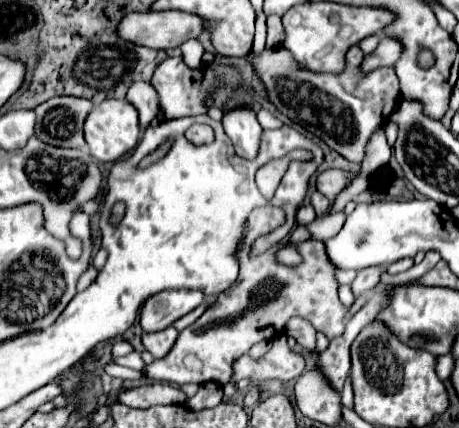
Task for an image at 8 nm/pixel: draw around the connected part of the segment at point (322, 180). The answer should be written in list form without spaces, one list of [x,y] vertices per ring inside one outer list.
[[[326,169],[318,175],[316,179],[316,189],[324,193],[330,201],[336,199],[336,195],[346,187],[346,183],[352,179],[350,173],[340,171],[340,169]]]

